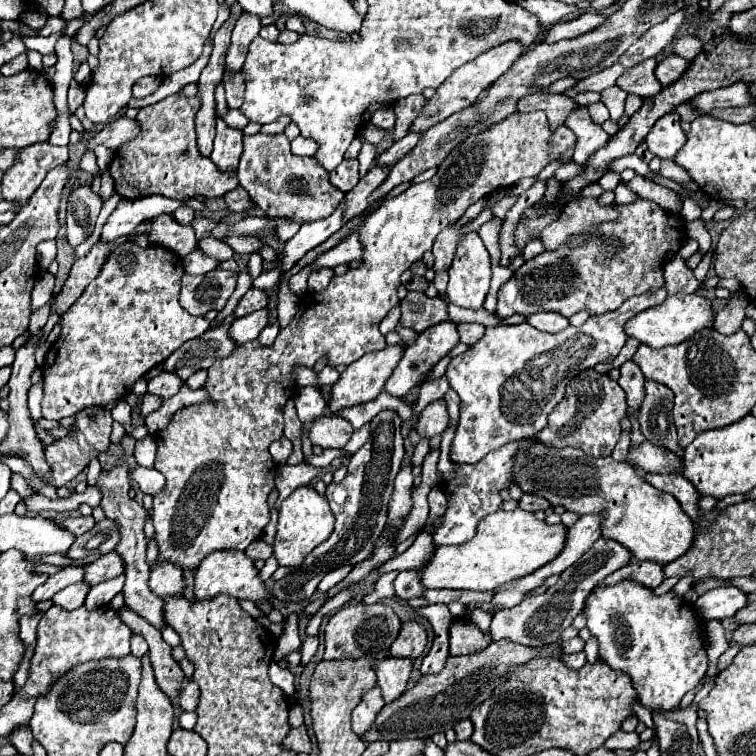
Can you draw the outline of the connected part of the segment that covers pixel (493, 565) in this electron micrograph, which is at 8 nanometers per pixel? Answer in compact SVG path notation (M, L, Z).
M511 510L493 512L477 524L475 536L461 546L435 546L431 560L419 568L419 580L425 588L461 588L491 590L501 582L511 582L541 568L553 560L565 544L565 526L547 526L533 512Z

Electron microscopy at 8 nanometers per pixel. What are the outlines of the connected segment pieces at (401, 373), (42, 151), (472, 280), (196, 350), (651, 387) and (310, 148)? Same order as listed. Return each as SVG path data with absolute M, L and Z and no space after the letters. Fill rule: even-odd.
M441 322L441 324L435 324L429 330L421 332L419 338L415 340L415 344L405 348L403 358L399 360L395 372L391 374L391 378L385 384L385 392L389 392L391 396L399 396L399 398L407 396L413 388L417 388L421 382L427 380L427 374L433 370L433 366L441 358L445 358L457 342L459 342L459 334L457 334L457 324L455 322Z
M37 142L19 150L15 164L3 172L1 194L5 200L19 200L27 204L31 194L39 188L51 168L65 164L69 158L67 148L49 142Z
M477 232L459 240L453 264L449 268L447 298L463 308L479 310L485 302L491 280L489 252Z
M217 326L199 338L185 342L177 352L173 352L173 356L165 360L163 370L179 374L181 380L187 380L197 370L207 370L213 360L221 360L237 348L227 330L229 326Z
M653 380L645 382L647 396L643 400L641 412L639 412L639 424L641 434L651 444L669 448L671 452L677 452L677 456L683 456L683 448L677 440L677 430L673 424L671 408L673 408L673 392Z
M297 136L295 140L291 140L291 152L295 156L313 156L315 148L317 148L315 142L313 140L307 140L303 136Z

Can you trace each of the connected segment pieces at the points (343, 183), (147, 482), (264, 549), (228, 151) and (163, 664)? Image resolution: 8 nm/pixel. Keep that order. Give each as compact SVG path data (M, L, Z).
M343 160L329 174L329 182L341 192L349 192L359 182L359 162L357 160Z
M133 468L129 474L129 480L135 488L139 488L145 494L157 494L165 486L165 476L161 472L155 472L153 468Z
M257 538L257 540L253 540L247 548L245 548L245 554L249 556L249 558L253 558L253 560L267 560L267 558L271 558L273 556L273 548L267 544L267 542L263 542L261 538Z
M217 118L215 148L209 156L213 164L217 164L221 172L235 172L241 152L243 152L243 132L229 128L221 118Z
M127 606L119 608L117 614L121 616L121 622L131 628L131 632L145 638L145 642L149 644L149 660L155 670L155 682L169 698L177 698L183 686L183 672L179 664L171 658L171 652L169 652L171 646L161 638L161 632Z

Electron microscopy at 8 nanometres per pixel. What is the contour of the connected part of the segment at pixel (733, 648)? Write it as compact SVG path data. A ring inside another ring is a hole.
M731 644L729 646L729 648L719 657L717 667L719 672L724 670L725 668L727 668L727 666L729 666L729 664L731 664L731 662L733 661L734 657L738 654L740 649L741 647L737 644Z

